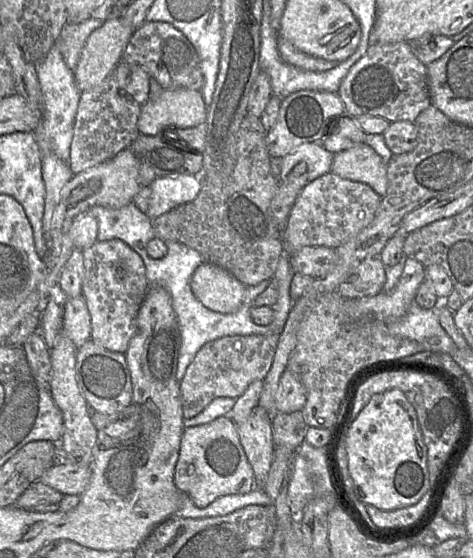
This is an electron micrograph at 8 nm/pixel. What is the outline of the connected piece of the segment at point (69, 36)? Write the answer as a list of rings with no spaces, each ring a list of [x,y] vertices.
[[[89,18],[78,24],[69,24],[67,22],[61,31],[55,46],[58,46],[64,62],[72,71],[77,66],[89,35],[97,28],[100,28],[104,22],[105,20],[96,18]]]

